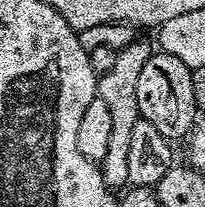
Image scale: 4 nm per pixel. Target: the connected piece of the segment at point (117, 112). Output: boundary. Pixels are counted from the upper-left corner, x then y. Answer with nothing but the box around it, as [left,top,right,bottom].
[96,39,153,191]

